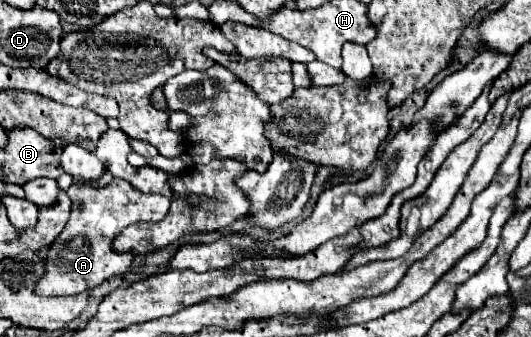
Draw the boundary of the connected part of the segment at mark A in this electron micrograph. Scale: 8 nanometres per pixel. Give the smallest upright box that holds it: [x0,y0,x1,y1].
[38,178,170,296]

